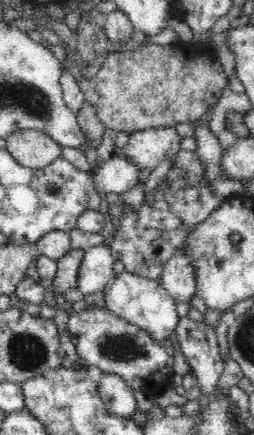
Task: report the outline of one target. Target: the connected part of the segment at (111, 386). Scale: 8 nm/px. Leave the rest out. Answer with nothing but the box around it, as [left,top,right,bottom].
[97,373,137,419]

